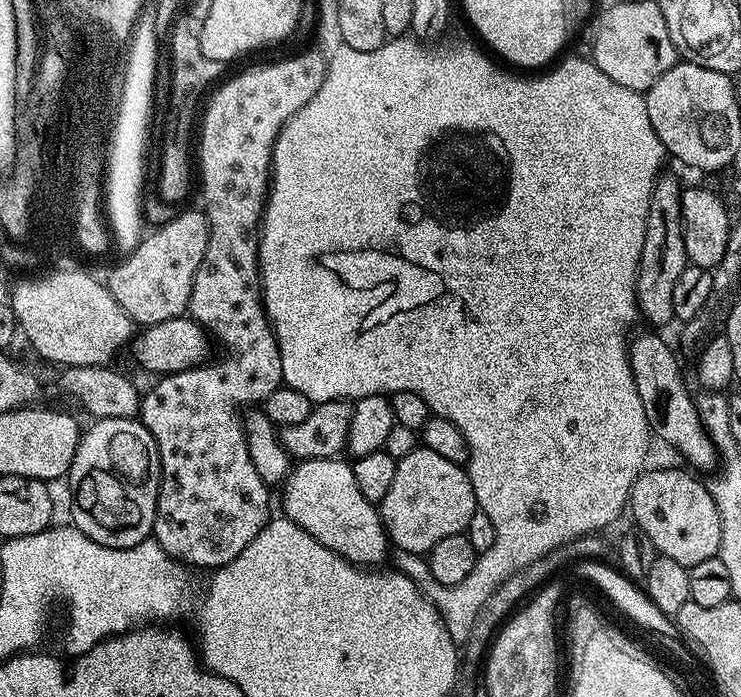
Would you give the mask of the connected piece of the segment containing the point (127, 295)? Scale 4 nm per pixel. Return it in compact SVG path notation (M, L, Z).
M181 211L172 221L153 227L135 249L120 260L121 264L106 277L108 288L118 306L137 325L147 326L185 315L194 286L194 274L202 266L208 241L208 220L203 211Z

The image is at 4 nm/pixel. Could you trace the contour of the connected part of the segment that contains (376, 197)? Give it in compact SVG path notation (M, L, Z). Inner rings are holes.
M392 38L392 39L389 39L389 40L388 40L388 41L387 41L387 42L386 42L386 43L384 43L384 44L383 44L383 46L381 46L381 47L380 47L380 48L379 48L379 49L378 49L378 50L370 50L370 51L369 51L369 52L363 52L363 51L362 51L362 50L354 50L354 49L353 49L353 48L346 48L346 47L343 47L343 46L340 46L340 47L337 47L337 49L338 49L338 50L337 50L337 52L336 52L336 53L334 53L334 54L333 54L333 56L330 56L330 63L329 63L329 65L328 65L328 73L327 73L327 74L326 74L326 78L325 78L325 79L324 79L324 81L323 81L323 82L322 82L322 86L321 86L321 87L320 87L320 89L319 89L319 90L318 90L318 94L314 94L314 98L310 98L310 102L306 102L306 106L302 106L302 110L298 110L298 114L294 114L294 118L290 118L290 122L286 122L286 126L285 126L285 127L284 127L284 128L283 128L283 130L282 130L282 131L280 131L280 133L279 133L279 134L278 134L278 138L277 138L277 139L276 139L276 145L275 145L275 146L274 146L274 150L273 150L273 151L272 151L272 178L271 178L271 181L270 181L270 187L269 187L269 189L268 189L268 194L267 194L267 197L266 197L266 199L265 199L265 201L264 201L264 218L263 218L263 220L261 220L261 221L260 221L260 291L261 291L261 293L262 293L262 295L263 295L263 297L264 297L264 309L265 309L265 310L266 310L266 314L267 314L267 315L268 315L268 320L269 320L269 322L270 322L270 323L272 323L272 329L273 329L273 330L274 330L274 334L275 334L275 335L276 335L276 341L277 341L277 342L278 342L278 350L279 350L279 351L280 351L280 353L281 353L281 354L282 354L282 374L283 374L283 375L284 375L284 384L285 384L285 385L287 385L287 387L290 387L290 388L293 388L293 389L294 389L294 390L299 390L299 391L300 391L300 393L301 393L301 394L306 394L306 398L310 398L310 399L311 399L311 400L312 400L312 402L313 402L313 405L318 405L318 404L321 404L321 403L322 403L322 402L330 402L330 401L331 401L331 400L347 400L347 401L349 401L349 402L355 402L355 401L358 401L358 400L361 400L361 399L362 399L362 398L366 398L366 397L367 397L367 396L382 396L382 395L385 395L385 394L391 394L391 393L394 393L394 392L401 392L401 391L402 391L402 390L410 390L410 394L419 394L419 396L421 396L421 398L422 398L422 402L426 402L426 406L427 406L427 407L428 407L428 410L429 410L429 413L431 413L431 415L433 415L433 416L441 416L441 417L442 417L442 418L450 418L450 422L454 422L454 426L458 426L458 430L462 430L462 435L464 435L464 437L466 437L466 442L467 442L467 443L468 443L468 455L469 455L469 458L468 458L468 463L467 463L467 465L466 465L466 471L467 471L467 473L468 473L468 477L469 477L469 478L470 478L470 482L471 482L471 483L472 483L472 489L473 489L473 490L474 490L474 498L475 498L475 499L476 499L476 507L477 507L477 509L479 509L479 511L481 511L481 512L484 512L484 513L485 513L485 514L486 514L486 518L490 518L490 522L494 522L494 546L490 546L490 550L486 550L486 551L485 551L485 552L482 552L482 553L479 553L479 555L477 555L477 558L476 558L476 565L475 565L475 566L474 566L474 570L473 570L473 571L472 571L472 572L471 572L471 573L470 573L470 574L466 574L466 578L462 578L462 582L458 582L458 583L457 583L457 584L455 584L455 585L454 585L454 586L450 586L450 587L449 587L449 588L446 588L446 587L443 587L443 586L442 586L442 587L439 587L439 588L438 588L438 589L437 589L437 590L436 590L436 591L439 591L439 592L436 592L436 593L434 593L434 594L433 594L433 593L431 593L431 596L430 596L430 599L431 599L431 601L432 601L432 603L433 603L433 604L435 604L435 606L436 606L436 608L437 608L437 610L439 610L439 612L440 612L440 617L441 617L441 618L442 618L442 622L446 622L446 630L450 630L450 638L451 638L451 639L452 639L452 640L453 640L453 641L454 641L454 642L455 642L455 644L456 644L456 645L458 645L458 646L464 646L464 645L467 645L467 643L468 643L468 640L469 640L469 638L471 638L471 637L472 637L472 631L473 631L473 630L474 630L474 622L475 622L475 621L476 621L476 619L477 619L477 618L478 618L478 614L479 614L479 613L480 613L480 612L481 612L481 611L482 611L482 610L483 610L483 609L484 609L484 607L485 607L485 606L486 606L486 602L487 602L487 601L488 601L488 599L489 599L489 598L490 598L490 594L494 594L494 590L498 590L498 586L502 586L502 582L503 582L503 581L504 581L504 580L505 580L505 579L506 579L506 578L510 578L510 577L511 577L511 576L514 576L514 575L516 575L516 573L518 573L518 572L520 572L520 571L522 571L522 569L523 569L523 568L525 568L525 567L526 567L526 566L530 566L530 562L534 562L534 561L535 561L535 560L537 560L537 559L538 559L538 558L542 558L542 557L543 557L543 556L545 556L545 555L546 555L546 554L550 554L550 553L551 553L551 552L553 552L553 550L554 550L554 549L556 549L556 548L560 548L560 547L562 547L562 546L563 546L563 544L568 544L568 543L569 543L569 542L571 542L571 540L577 540L577 539L578 539L578 538L582 538L582 537L583 537L583 536L590 536L590 535L593 535L593 534L600 534L600 531L602 531L602 530L603 530L603 528L608 528L608 527L610 527L610 526L611 526L611 524L612 524L612 523L614 523L614 522L615 522L615 520L616 520L616 519L618 519L618 518L619 518L619 516L620 516L620 515L622 515L622 514L623 514L623 512L624 512L624 515L625 515L625 512L626 512L626 509L627 509L627 508L628 508L628 507L629 507L629 504L630 504L630 497L631 497L631 494L632 494L632 487L633 487L633 486L634 486L634 482L635 482L635 481L636 481L636 479L638 479L638 478L639 478L639 477L640 477L640 473L641 473L641 472L643 472L643 471L645 471L645 468L646 468L646 464L644 464L644 459L646 459L646 458L647 458L647 456L648 456L648 440L649 440L649 441L650 441L650 429L649 429L649 427L648 427L648 419L647 419L647 418L646 418L646 410L642 410L642 398L638 398L638 390L637 390L637 389L636 389L636 387L635 387L635 386L634 386L634 374L630 374L630 362L629 362L629 361L628 361L628 341L629 341L629 339L630 339L630 331L629 331L629 332L628 332L628 327L630 327L630 326L631 326L631 324L632 324L632 323L634 323L634 322L635 322L635 320L638 320L638 309L637 309L637 306L636 306L636 271L637 271L637 270L638 270L638 266L639 266L639 265L640 265L640 255L641 255L641 254L642 254L642 242L643 242L643 241L644 241L644 239L645 239L645 238L646 238L646 214L647 214L647 213L648 213L648 211L649 211L649 210L650 210L650 194L651 194L651 193L652 193L652 191L653 191L653 190L654 190L654 186L655 186L655 185L656 185L656 177L657 177L657 176L659 176L659 175L661 175L661 172L662 172L662 169L663 169L663 168L660 168L660 167L662 167L662 166L663 166L663 164L664 164L664 160L665 160L665 161L666 161L666 153L665 153L665 151L664 151L664 147L663 147L663 146L662 146L662 142L661 142L661 141L660 141L660 139L659 139L659 138L658 138L658 134L654 134L654 126L650 126L650 114L646 114L646 102L645 102L645 101L644 101L644 97L643 97L643 95L641 95L641 93L638 93L638 92L635 92L635 91L634 91L634 90L626 90L626 86L618 86L618 82L614 82L614 78L606 78L606 74L602 74L602 70L598 70L598 66L597 66L597 65L596 65L596 64L593 64L593 63L592 63L592 61L591 61L591 59L588 59L588 58L587 58L587 59L584 59L584 58L582 58L582 57L578 57L578 56L575 56L575 55L573 55L573 54L572 54L572 55L569 55L569 56L568 56L568 58L569 58L569 60L564 60L564 59L561 59L561 60L560 60L560 61L559 61L559 63L557 63L557 64L556 64L556 65L555 65L555 66L552 66L552 67L549 67L549 68L548 68L548 69L547 69L547 70L544 70L544 71L541 71L541 72L540 72L540 73L539 73L539 74L520 74L520 75L524 75L524 76L511 76L511 74L510 74L510 73L508 73L508 72L503 72L503 70L502 70L502 69L500 69L500 68L499 68L499 66L500 66L500 67L501 67L501 65L500 65L500 64L499 64L499 63L496 63L496 64L497 64L497 65L496 65L496 64L491 64L491 62L490 62L490 61L488 61L488 60L487 60L487 58L486 58L486 57L484 57L484 56L483 56L483 54L482 54L482 53L480 53L480 52L475 52L475 50L474 50L474 49L472 49L472 48L427 48L427 46L426 46L426 45L424 45L424 44L427 44L427 43L424 43L424 42L421 42L421 41L420 41L420 40L419 40L419 39L416 39L416 38L411 38L411 39L412 39L412 40L408 40L408 39L409 39L409 38Z

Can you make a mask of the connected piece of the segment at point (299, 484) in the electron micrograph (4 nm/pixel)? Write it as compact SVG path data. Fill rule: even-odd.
M347 459L301 460L289 473L282 491L283 515L343 560L357 566L380 566L384 559L389 559L390 541L380 509L358 490L354 470Z

